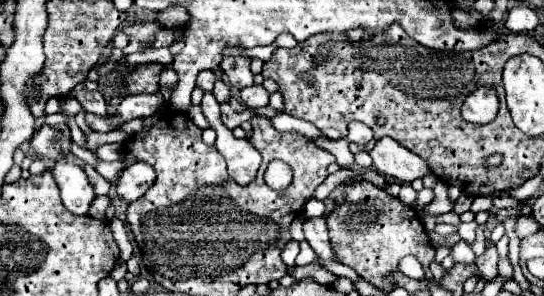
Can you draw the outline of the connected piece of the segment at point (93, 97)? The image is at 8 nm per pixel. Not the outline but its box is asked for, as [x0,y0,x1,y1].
[75,90,107,118]

